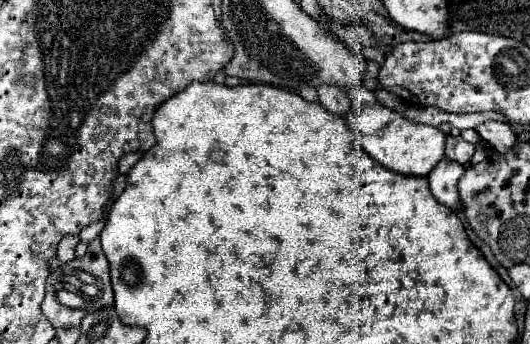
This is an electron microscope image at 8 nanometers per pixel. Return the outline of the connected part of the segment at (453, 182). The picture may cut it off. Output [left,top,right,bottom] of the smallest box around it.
[427,156,465,208]

